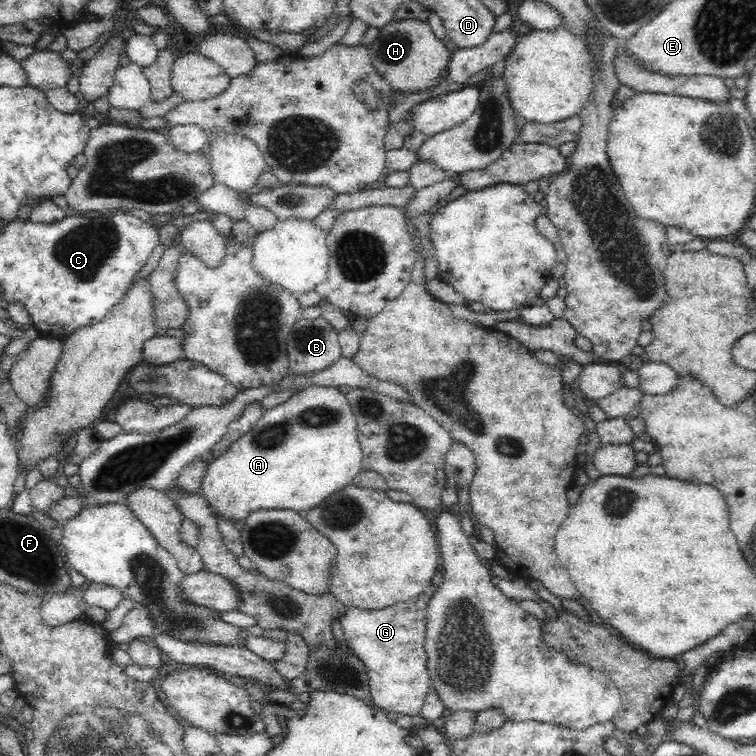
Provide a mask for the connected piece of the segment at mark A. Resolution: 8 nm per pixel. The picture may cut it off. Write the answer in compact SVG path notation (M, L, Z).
M316 385L311 388L303 389L302 392L295 393L286 402L279 404L276 408L266 409L258 423L245 435L235 440L226 452L220 453L207 466L206 472L201 483L201 494L207 502L210 503L211 508L222 514L226 520L241 520L244 521L250 512L280 509L292 510L298 513L305 513L311 508L318 506L324 499L336 492L340 492L344 488L353 485L355 476L363 470L363 454L361 444L358 440L357 421L353 416L351 407L348 404L348 399L345 392L340 393L336 388L329 388L329 386Z

